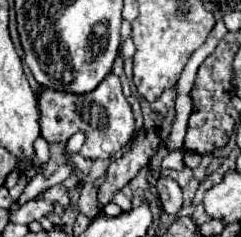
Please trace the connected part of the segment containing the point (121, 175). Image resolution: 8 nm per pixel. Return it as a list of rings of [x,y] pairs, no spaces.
[[[155,130],[143,132],[133,140],[133,146],[127,154],[123,154],[119,160],[113,160],[107,170],[107,180],[97,190],[97,202],[99,210],[113,202],[113,194],[119,192],[123,186],[129,184],[129,180],[149,162],[149,158],[155,154],[155,146],[159,146],[159,140],[155,136]]]

